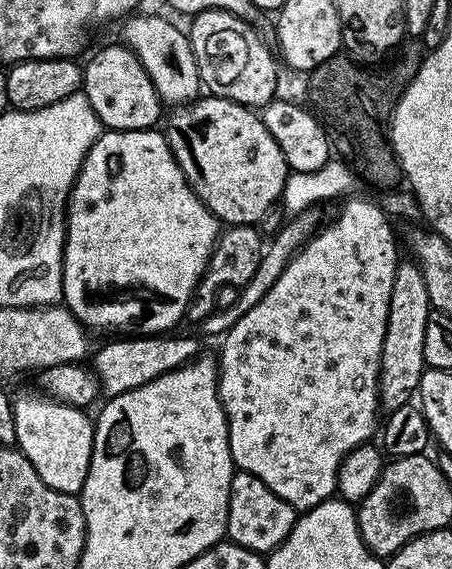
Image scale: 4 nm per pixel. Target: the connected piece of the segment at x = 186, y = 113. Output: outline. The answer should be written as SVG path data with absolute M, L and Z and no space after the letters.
M211 94L169 112L162 131L194 194L225 225L259 225L262 214L278 203L290 171L263 119L251 108Z

